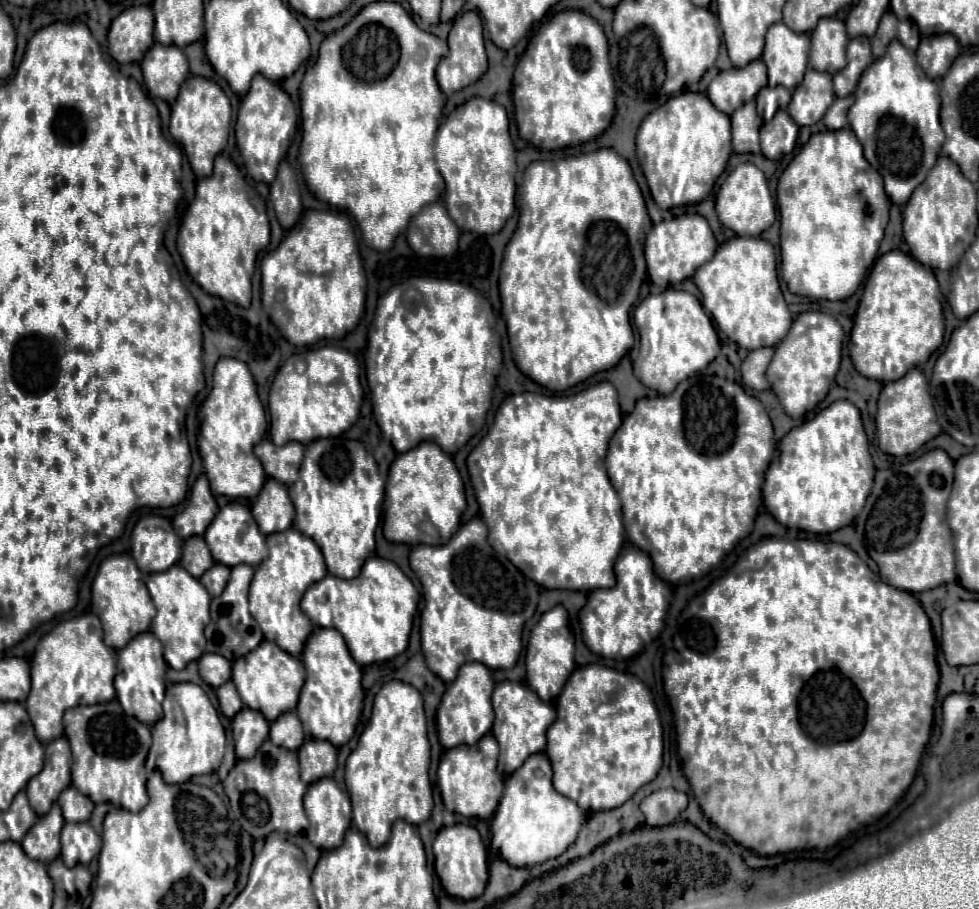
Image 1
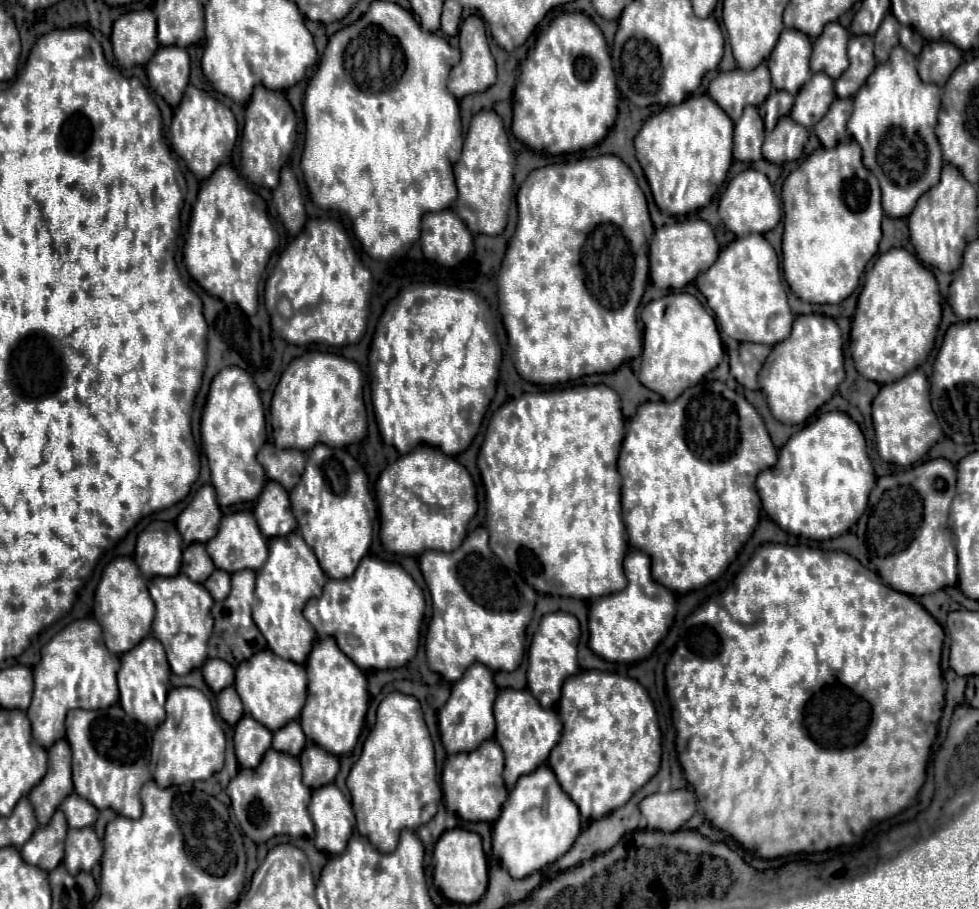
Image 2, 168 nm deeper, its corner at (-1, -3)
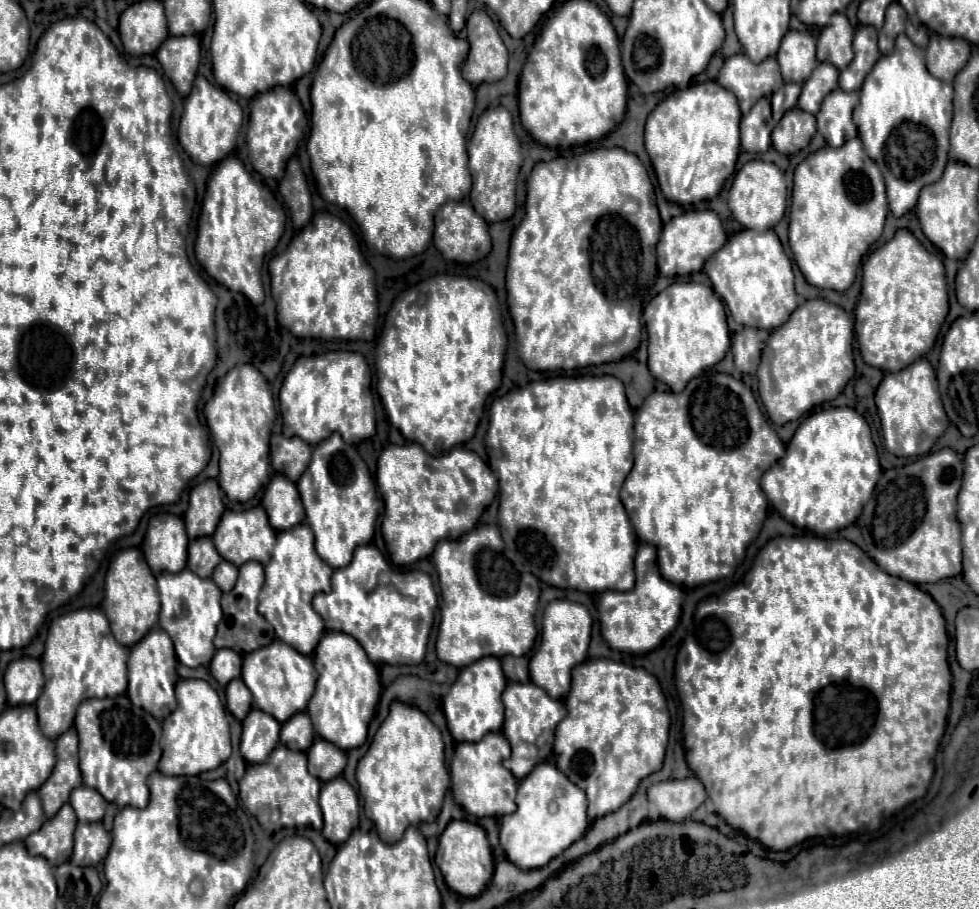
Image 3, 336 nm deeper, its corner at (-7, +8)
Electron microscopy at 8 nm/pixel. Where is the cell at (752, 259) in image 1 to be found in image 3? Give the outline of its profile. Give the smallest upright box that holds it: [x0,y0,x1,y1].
[705,230,797,330]

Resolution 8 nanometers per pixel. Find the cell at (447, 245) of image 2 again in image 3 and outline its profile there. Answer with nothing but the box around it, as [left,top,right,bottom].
[433,200,491,262]

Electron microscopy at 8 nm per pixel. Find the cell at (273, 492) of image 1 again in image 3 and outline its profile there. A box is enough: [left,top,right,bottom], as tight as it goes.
[261,474,305,530]

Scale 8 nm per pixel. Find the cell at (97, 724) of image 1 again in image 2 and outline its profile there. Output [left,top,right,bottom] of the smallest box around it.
[67,705,151,819]

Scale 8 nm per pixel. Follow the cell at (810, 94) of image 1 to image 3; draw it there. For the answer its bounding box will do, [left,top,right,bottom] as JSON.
[797,64,839,114]

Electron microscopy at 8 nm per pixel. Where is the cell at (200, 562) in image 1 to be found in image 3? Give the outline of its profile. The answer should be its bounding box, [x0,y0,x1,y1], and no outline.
[187,536,223,576]

